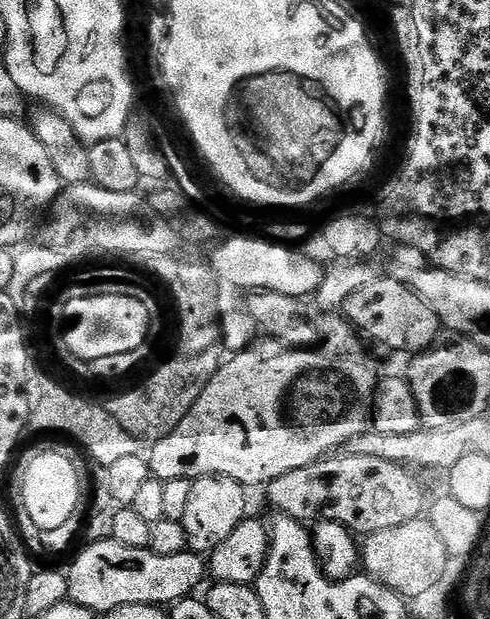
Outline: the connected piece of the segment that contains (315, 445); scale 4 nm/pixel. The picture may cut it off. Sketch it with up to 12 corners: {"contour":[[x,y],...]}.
{"contour":[[258,338],[147,451],[253,489],[370,426],[376,365]]}

